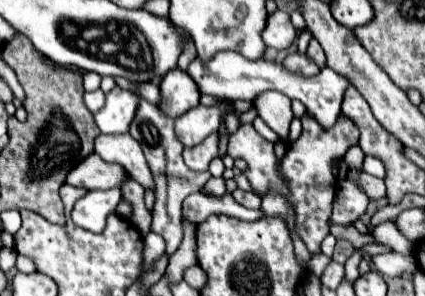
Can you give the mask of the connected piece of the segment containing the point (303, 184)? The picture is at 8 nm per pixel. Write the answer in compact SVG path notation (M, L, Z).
M312 115L302 117L302 135L286 147L286 153L282 159L276 157L274 153L274 143L264 139L252 123L240 125L236 133L230 135L228 139L228 155L230 157L242 157L248 167L244 175L248 177L252 189L256 195L266 195L268 191L286 191L286 199L292 205L294 211L294 223L296 223L296 233L300 239L306 243L308 251L312 255L322 253L320 246L324 237L329 231L328 215L332 209L332 199L334 199L334 189L336 189L336 179L330 171L330 163L336 157L344 157L346 149L350 145L358 143L358 127L344 115L338 117L334 129L322 129Z

